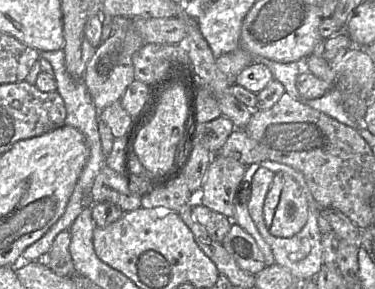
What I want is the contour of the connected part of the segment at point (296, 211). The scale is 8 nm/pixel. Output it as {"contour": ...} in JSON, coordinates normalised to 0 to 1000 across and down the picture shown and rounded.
{"contour":[[[733,599],[704,692],[704,761],[733,820],[771,824],[816,775],[821,692],[800,640],[765,599]]]}

